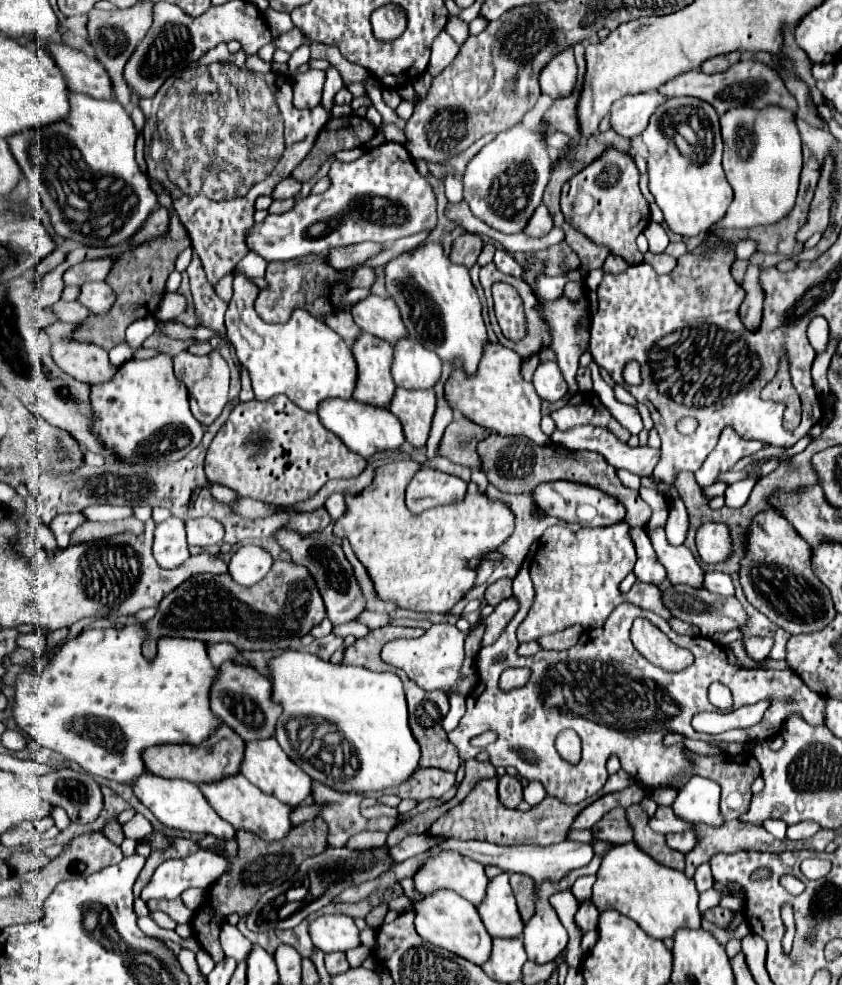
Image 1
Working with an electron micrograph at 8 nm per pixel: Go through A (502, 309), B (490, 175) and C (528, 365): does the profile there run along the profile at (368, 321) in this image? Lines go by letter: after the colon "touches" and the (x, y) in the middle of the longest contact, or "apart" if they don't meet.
A: apart
B: apart
C: apart

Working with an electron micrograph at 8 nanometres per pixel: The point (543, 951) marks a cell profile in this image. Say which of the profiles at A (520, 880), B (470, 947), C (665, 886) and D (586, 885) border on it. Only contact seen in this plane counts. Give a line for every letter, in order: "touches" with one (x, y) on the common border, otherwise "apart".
A: touches (535, 904)
B: apart
C: touches (600, 865)
D: touches (582, 875)

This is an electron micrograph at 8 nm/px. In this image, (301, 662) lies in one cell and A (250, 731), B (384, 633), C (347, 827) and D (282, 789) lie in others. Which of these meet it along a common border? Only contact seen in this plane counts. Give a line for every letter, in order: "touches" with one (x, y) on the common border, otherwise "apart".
A: touches (277, 703)
B: touches (366, 668)
C: touches (336, 789)
D: touches (291, 760)

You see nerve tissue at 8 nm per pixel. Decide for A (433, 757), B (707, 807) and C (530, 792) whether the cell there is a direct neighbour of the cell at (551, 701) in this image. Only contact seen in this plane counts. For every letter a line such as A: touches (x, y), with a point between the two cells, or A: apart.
A: touches (454, 746)
B: touches (685, 783)
C: touches (541, 783)

